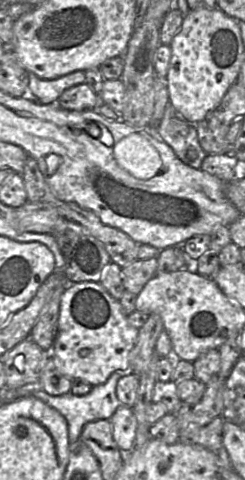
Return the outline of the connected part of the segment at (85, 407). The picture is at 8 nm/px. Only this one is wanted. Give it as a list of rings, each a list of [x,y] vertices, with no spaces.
[[[131,369],[115,371],[105,383],[93,386],[89,393],[82,396],[74,395],[71,391],[52,396],[39,390],[19,395],[18,398],[33,396],[60,412],[68,424],[69,443],[73,444],[80,438],[82,429],[88,422],[100,419],[110,421],[116,409],[121,406],[116,395],[118,380],[131,373]]]

